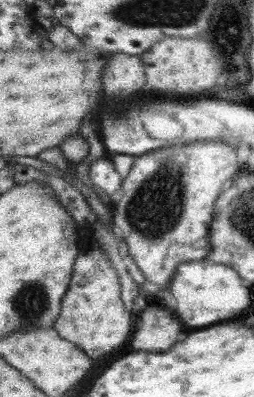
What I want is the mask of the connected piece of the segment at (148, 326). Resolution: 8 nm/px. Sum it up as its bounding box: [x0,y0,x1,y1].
[131,305,187,353]

